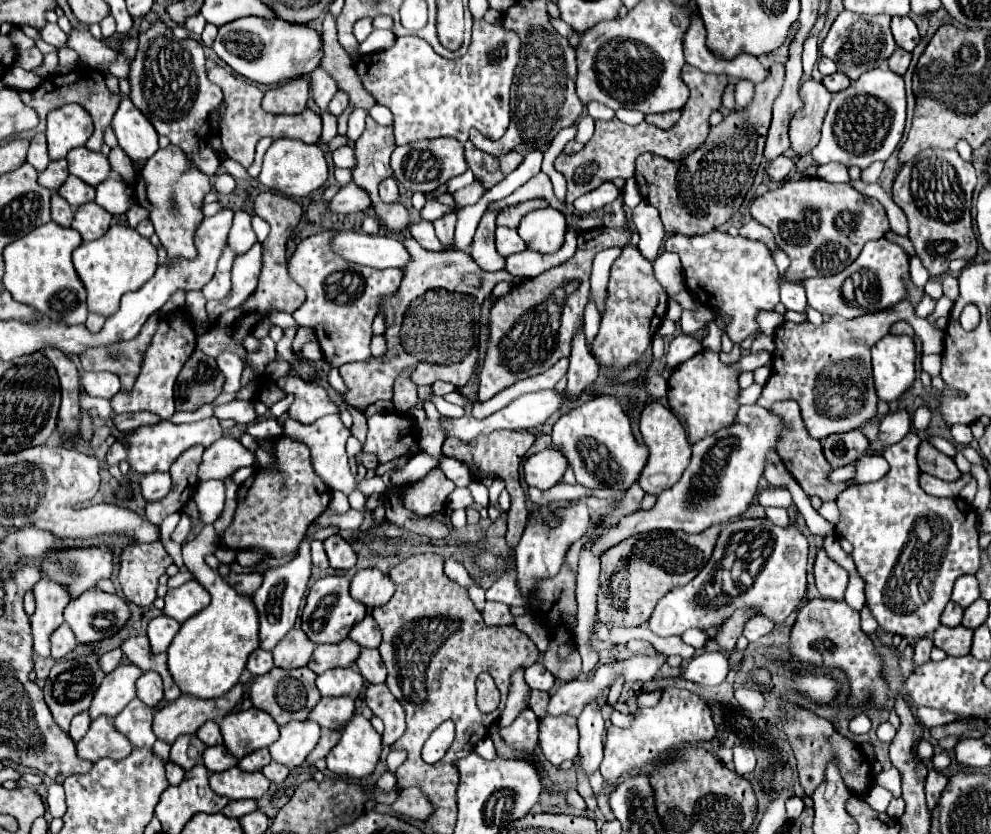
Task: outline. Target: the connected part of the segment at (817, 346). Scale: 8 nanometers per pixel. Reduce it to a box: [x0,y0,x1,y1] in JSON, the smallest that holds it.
[756,302,944,440]

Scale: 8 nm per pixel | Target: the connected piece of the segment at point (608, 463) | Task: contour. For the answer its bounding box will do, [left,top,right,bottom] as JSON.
[552,394,648,490]

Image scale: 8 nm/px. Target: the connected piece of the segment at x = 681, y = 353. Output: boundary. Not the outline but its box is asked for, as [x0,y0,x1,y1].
[666,334,702,368]

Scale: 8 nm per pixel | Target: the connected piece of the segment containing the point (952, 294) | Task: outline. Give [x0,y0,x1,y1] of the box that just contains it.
[942,274,958,300]

